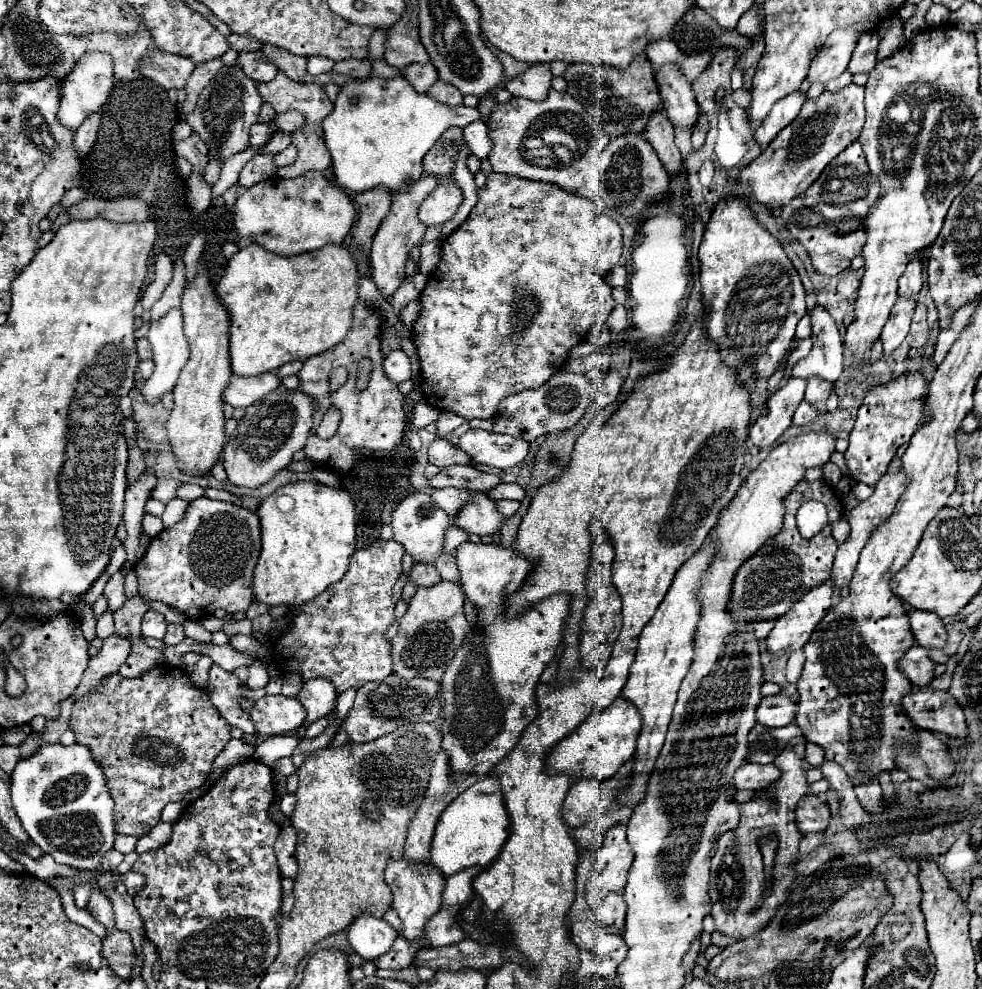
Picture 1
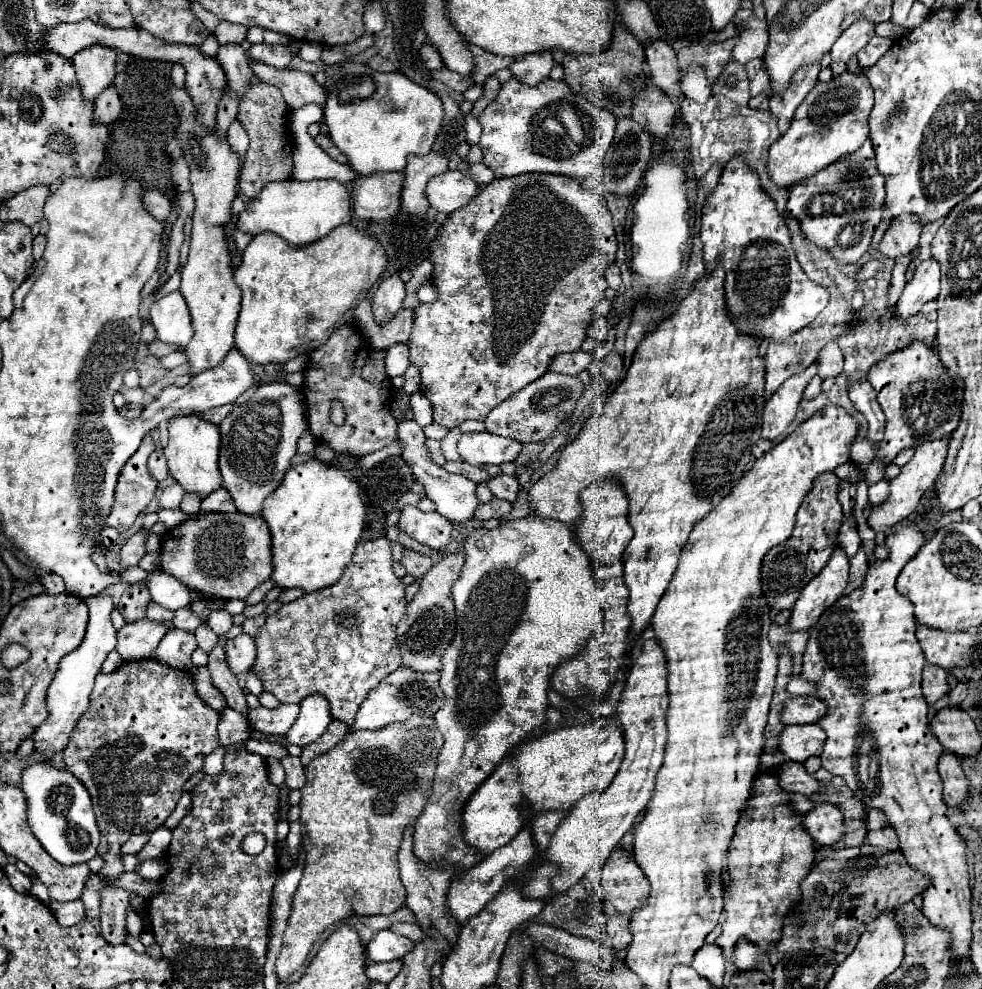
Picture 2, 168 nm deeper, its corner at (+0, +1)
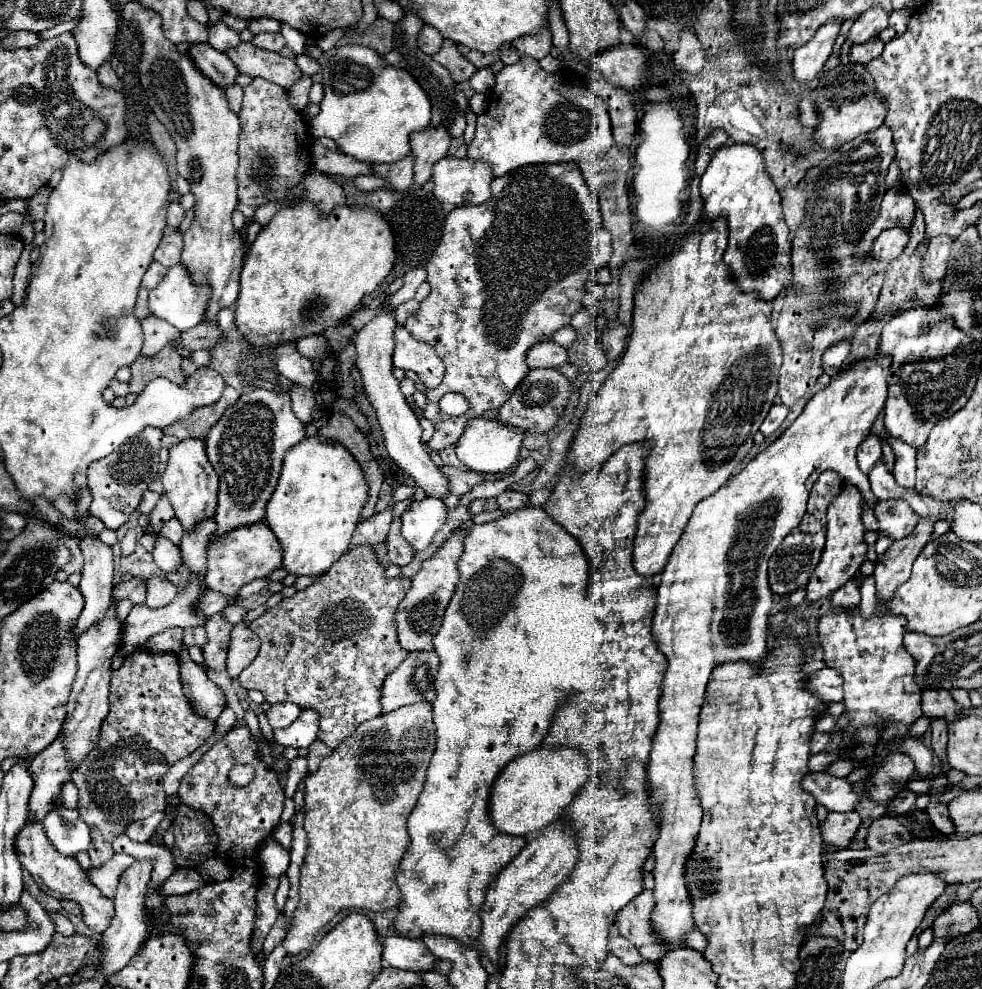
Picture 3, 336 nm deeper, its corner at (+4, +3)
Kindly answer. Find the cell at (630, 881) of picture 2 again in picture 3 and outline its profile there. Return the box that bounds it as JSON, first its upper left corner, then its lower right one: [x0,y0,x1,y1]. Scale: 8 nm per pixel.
[615,890,665,962]

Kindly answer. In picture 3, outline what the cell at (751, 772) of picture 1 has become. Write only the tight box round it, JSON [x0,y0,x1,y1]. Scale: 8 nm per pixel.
[801,772,859,812]

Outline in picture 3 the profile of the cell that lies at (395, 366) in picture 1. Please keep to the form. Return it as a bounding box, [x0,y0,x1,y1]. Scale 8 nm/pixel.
[393,326,445,388]

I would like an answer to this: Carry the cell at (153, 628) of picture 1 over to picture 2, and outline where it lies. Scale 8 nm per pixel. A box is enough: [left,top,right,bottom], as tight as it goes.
[147,602,175,622]

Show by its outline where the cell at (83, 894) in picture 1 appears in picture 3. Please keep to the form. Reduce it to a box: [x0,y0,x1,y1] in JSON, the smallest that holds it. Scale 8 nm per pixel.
[47,912,75,934]

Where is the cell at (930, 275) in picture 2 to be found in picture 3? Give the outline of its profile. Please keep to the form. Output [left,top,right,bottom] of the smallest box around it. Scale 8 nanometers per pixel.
[921,236,953,284]

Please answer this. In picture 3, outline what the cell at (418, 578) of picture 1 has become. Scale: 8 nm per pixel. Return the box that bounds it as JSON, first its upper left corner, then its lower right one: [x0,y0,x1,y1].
[387,520,415,566]

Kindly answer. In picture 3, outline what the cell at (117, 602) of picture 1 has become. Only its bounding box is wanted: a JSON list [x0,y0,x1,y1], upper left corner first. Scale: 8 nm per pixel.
[149,500,173,534]

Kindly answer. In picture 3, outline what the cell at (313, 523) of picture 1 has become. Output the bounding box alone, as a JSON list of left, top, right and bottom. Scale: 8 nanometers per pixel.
[265,438,367,576]

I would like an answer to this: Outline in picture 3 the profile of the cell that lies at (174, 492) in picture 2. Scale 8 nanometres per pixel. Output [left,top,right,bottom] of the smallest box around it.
[137,490,161,514]

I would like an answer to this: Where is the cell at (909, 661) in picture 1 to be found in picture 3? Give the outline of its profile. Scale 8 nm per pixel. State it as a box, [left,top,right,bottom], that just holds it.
[921,688,955,716]

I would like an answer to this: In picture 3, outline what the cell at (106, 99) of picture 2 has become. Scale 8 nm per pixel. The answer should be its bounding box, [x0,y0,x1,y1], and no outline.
[97,62,121,90]

